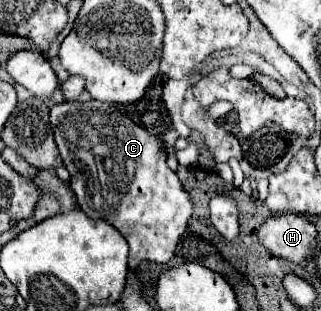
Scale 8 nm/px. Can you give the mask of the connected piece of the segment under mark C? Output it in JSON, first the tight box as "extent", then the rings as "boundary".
{"extent":[51,102,193,268],"boundary":[[[61,102],[51,106],[51,128],[55,134],[57,148],[61,152],[63,164],[71,174],[71,188],[77,196],[79,208],[93,220],[107,220],[115,226],[129,244],[129,266],[135,268],[141,260],[169,262],[173,256],[181,234],[193,216],[193,202],[189,192],[183,188],[181,180],[173,170],[167,168],[167,152],[163,142],[137,126],[131,118],[121,114],[111,102]]]}

